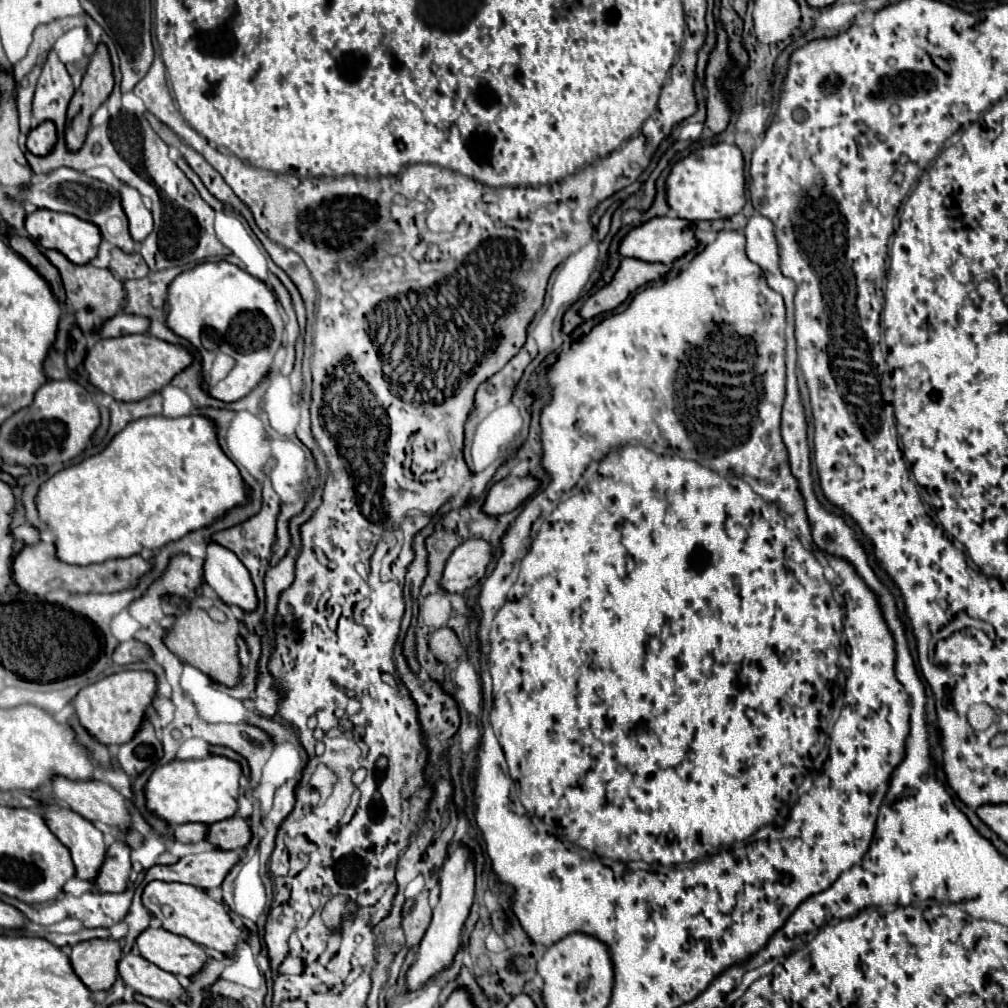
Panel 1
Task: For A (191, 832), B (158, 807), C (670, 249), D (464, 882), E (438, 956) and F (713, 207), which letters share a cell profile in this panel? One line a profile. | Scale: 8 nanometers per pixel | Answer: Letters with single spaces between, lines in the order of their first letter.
A
B
C
D E
F

